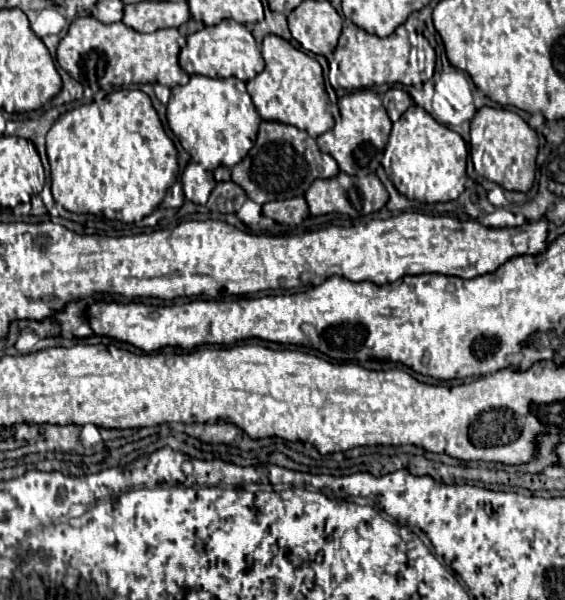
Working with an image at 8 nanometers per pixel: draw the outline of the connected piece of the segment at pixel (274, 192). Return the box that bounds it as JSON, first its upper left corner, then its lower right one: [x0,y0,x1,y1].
[232,120,340,204]

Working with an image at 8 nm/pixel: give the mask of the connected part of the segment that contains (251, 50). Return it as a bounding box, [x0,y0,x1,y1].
[180,20,264,80]

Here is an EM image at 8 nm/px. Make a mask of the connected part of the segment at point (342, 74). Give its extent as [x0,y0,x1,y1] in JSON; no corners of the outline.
[326,12,436,90]

